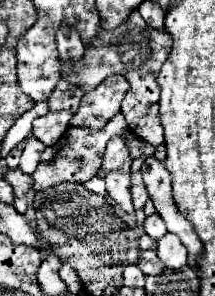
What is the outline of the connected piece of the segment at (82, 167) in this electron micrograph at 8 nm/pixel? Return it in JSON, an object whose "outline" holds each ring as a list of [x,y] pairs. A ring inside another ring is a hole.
{"outline":[[[118,113],[118,117],[114,117],[104,129],[90,129],[90,127],[74,127],[74,125],[70,125],[66,129],[62,141],[58,141],[56,145],[44,149],[42,159],[38,163],[38,169],[32,175],[34,189],[42,191],[42,189],[48,189],[48,187],[64,183],[64,181],[74,181],[74,183],[90,181],[94,175],[100,173],[102,153],[106,149],[106,143],[116,135],[124,135],[126,131],[128,131],[128,125],[126,125],[122,113]]]}

